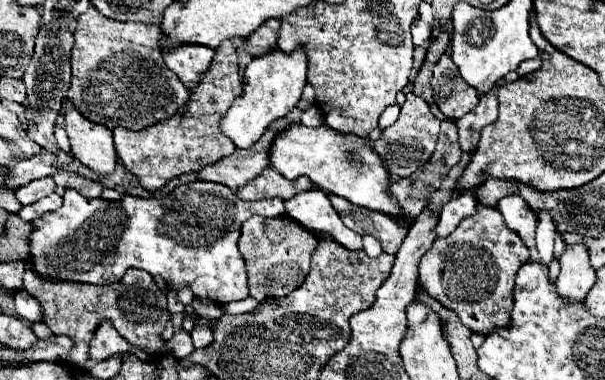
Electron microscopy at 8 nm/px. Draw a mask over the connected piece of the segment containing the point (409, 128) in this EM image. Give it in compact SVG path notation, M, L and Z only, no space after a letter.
M407 94L407 100L401 106L401 114L399 114L397 122L381 132L379 140L373 144L373 150L381 156L381 160L389 168L389 172L393 172L397 176L409 176L419 166L429 162L429 158L435 150L437 138L439 138L439 118L429 110L429 104L423 98L419 98L415 94Z

